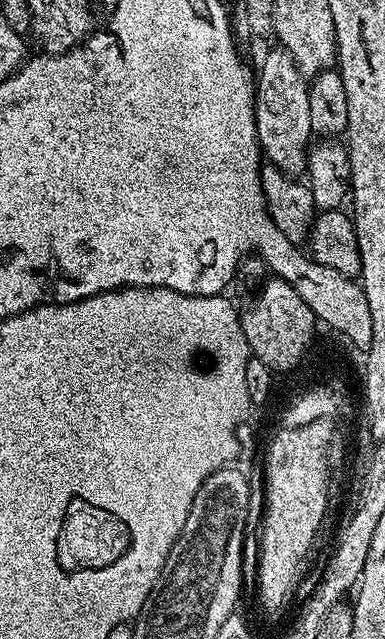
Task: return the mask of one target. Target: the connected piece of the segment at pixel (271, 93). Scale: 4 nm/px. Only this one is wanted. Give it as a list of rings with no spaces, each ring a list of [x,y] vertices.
[[[275,48],[264,58],[256,78],[256,131],[263,157],[283,174],[296,180],[307,171],[308,152],[314,138],[310,124],[308,82],[298,72],[290,52]]]

